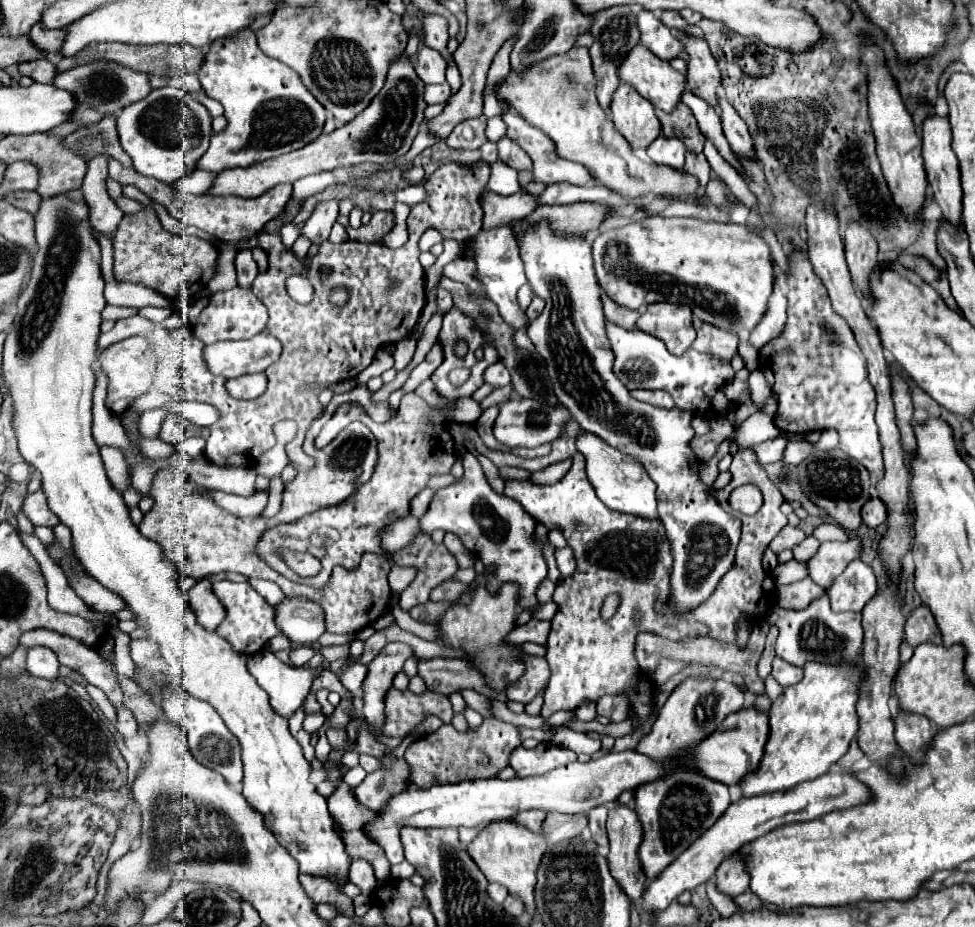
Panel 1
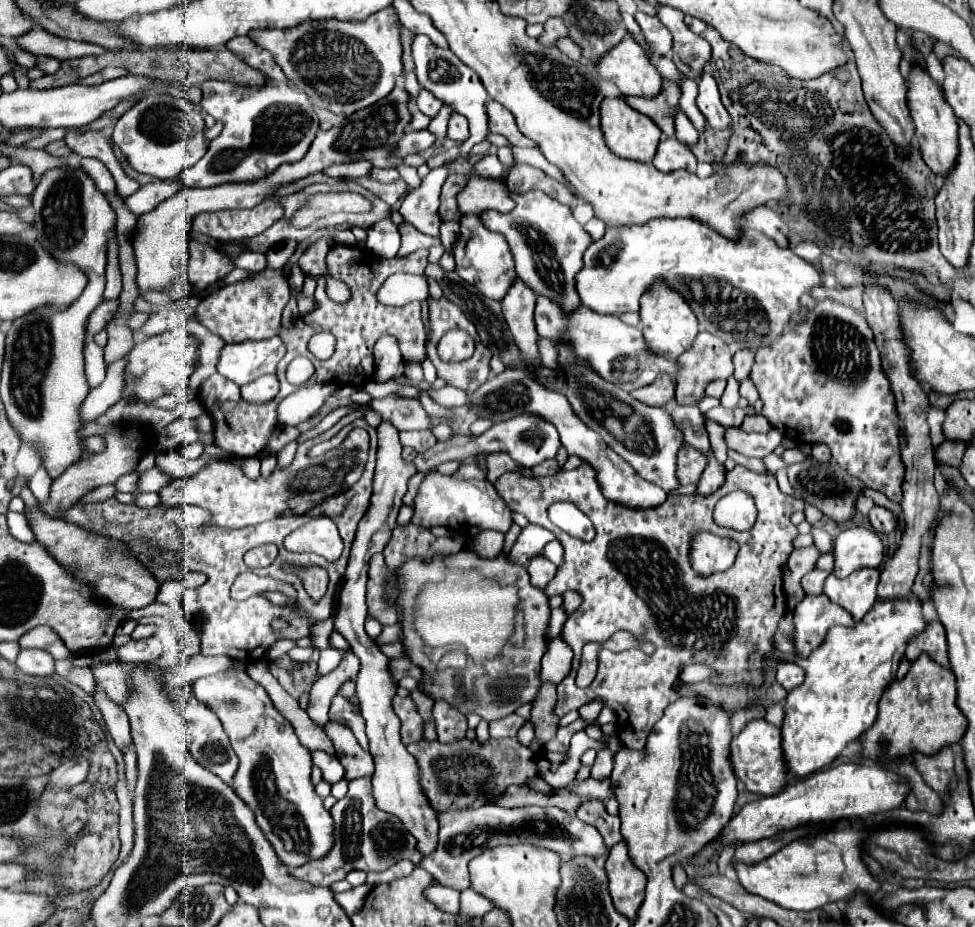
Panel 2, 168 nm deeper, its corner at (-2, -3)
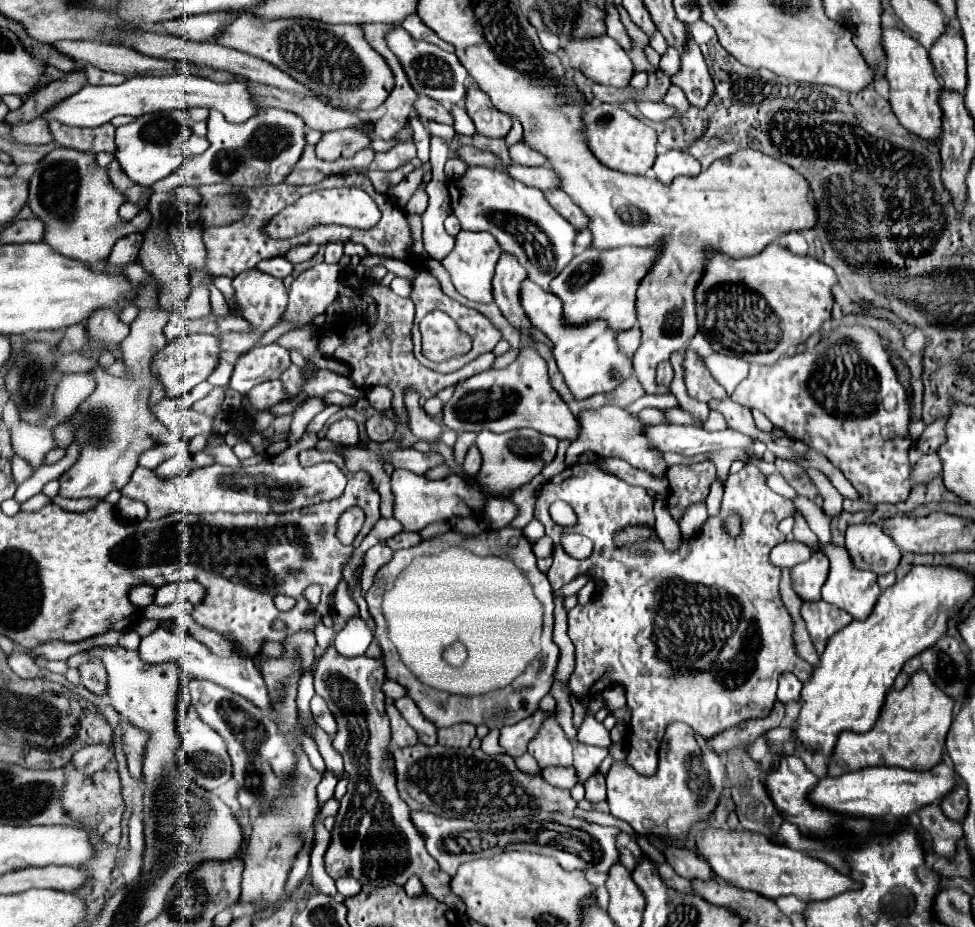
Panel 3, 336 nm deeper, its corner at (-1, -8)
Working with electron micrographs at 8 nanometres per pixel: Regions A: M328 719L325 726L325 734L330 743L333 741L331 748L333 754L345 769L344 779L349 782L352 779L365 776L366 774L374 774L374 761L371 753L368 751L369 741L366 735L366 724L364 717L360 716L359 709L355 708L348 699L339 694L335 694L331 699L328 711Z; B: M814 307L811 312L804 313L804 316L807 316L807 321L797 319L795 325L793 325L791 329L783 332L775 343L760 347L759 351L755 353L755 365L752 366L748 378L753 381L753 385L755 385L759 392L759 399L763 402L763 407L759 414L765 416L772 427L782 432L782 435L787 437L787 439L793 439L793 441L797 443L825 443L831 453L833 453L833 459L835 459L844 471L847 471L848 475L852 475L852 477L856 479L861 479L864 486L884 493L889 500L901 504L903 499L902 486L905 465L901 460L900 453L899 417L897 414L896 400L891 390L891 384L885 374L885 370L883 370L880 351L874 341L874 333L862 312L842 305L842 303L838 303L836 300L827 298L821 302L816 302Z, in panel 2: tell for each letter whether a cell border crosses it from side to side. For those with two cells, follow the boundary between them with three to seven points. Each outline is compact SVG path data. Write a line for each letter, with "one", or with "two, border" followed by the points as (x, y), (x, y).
A: two, border (329, 721), (343, 724), (367, 750)
B: one

